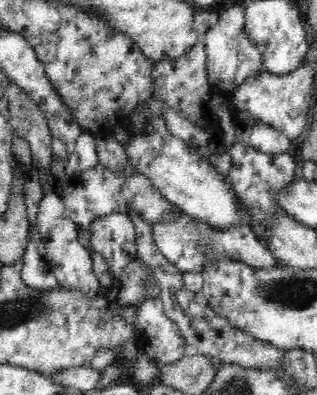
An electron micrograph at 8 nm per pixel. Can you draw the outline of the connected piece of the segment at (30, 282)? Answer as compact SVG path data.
M29 231L26 256L23 258L23 268L21 280L28 289L39 291L40 293L50 293L58 291L60 284L56 281L54 274L49 270L45 262L42 242L38 238L38 231Z

